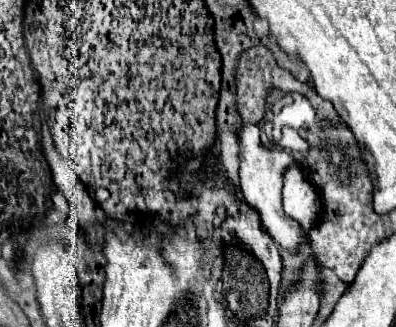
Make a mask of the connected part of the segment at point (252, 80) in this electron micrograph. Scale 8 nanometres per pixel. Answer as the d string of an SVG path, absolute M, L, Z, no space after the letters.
M266 46L248 48L238 56L234 70L236 106L244 122L260 122L264 118L264 96L272 86L288 92L282 82L290 72L276 66L276 60Z

